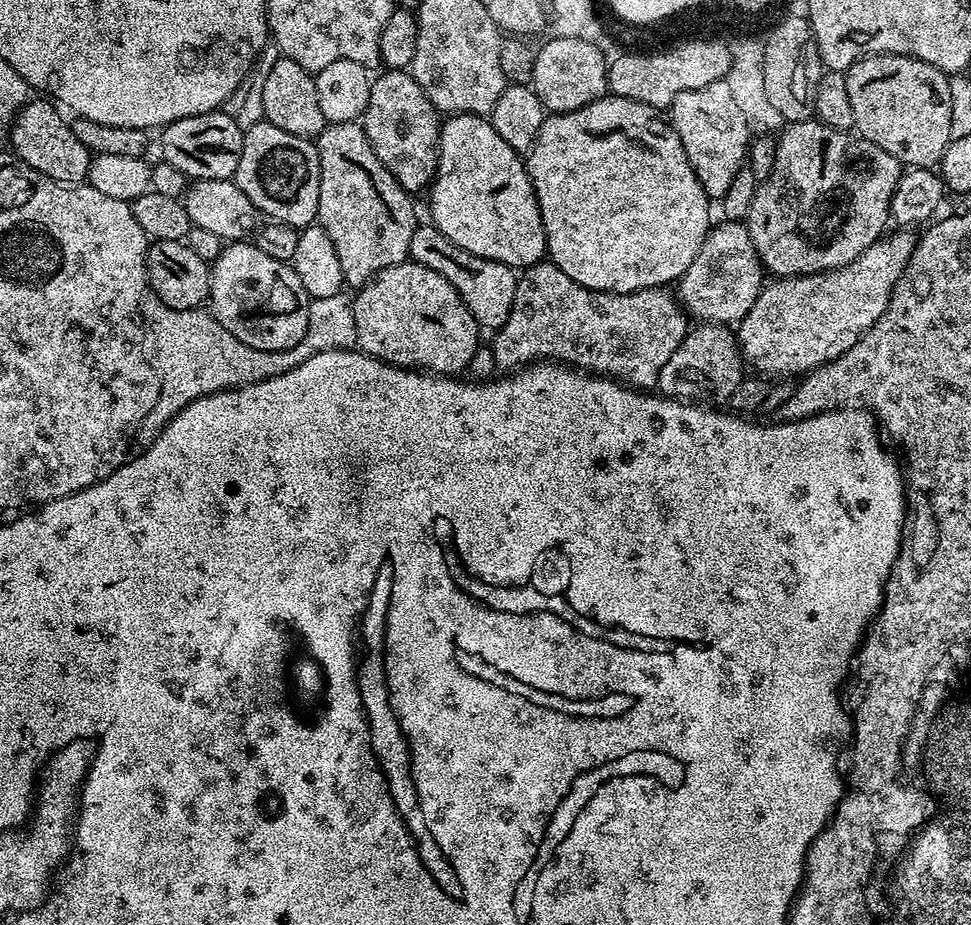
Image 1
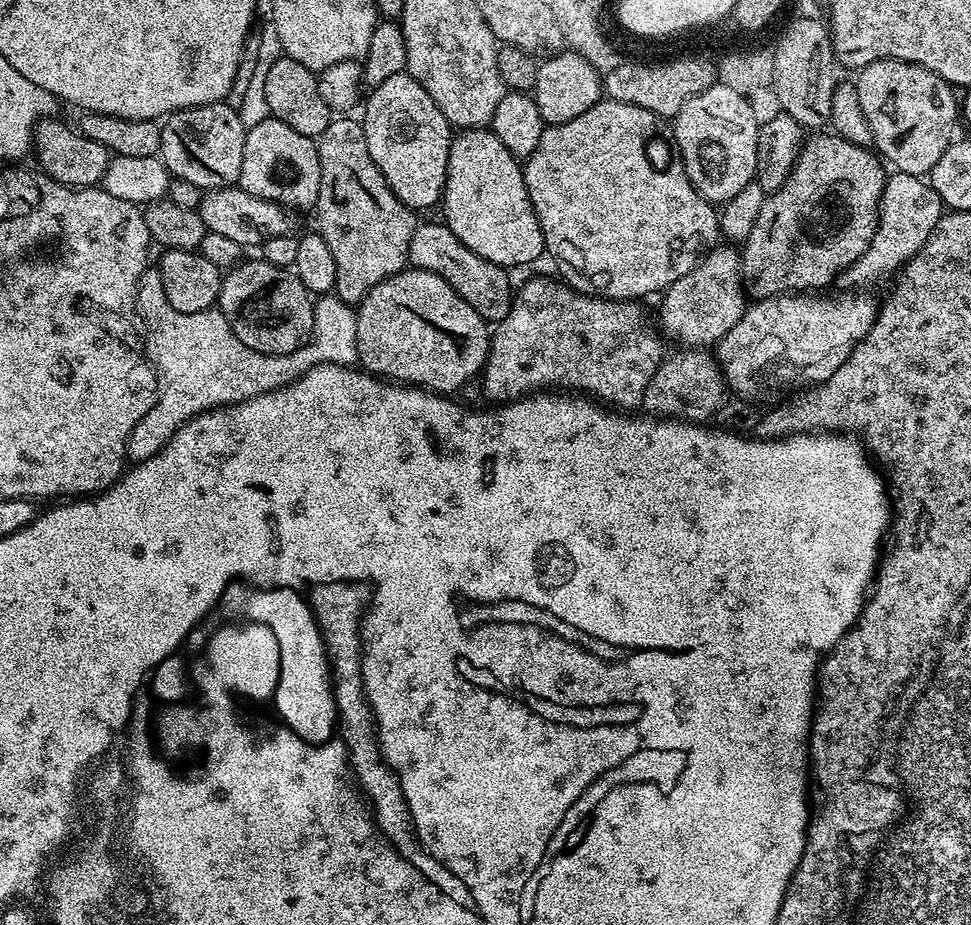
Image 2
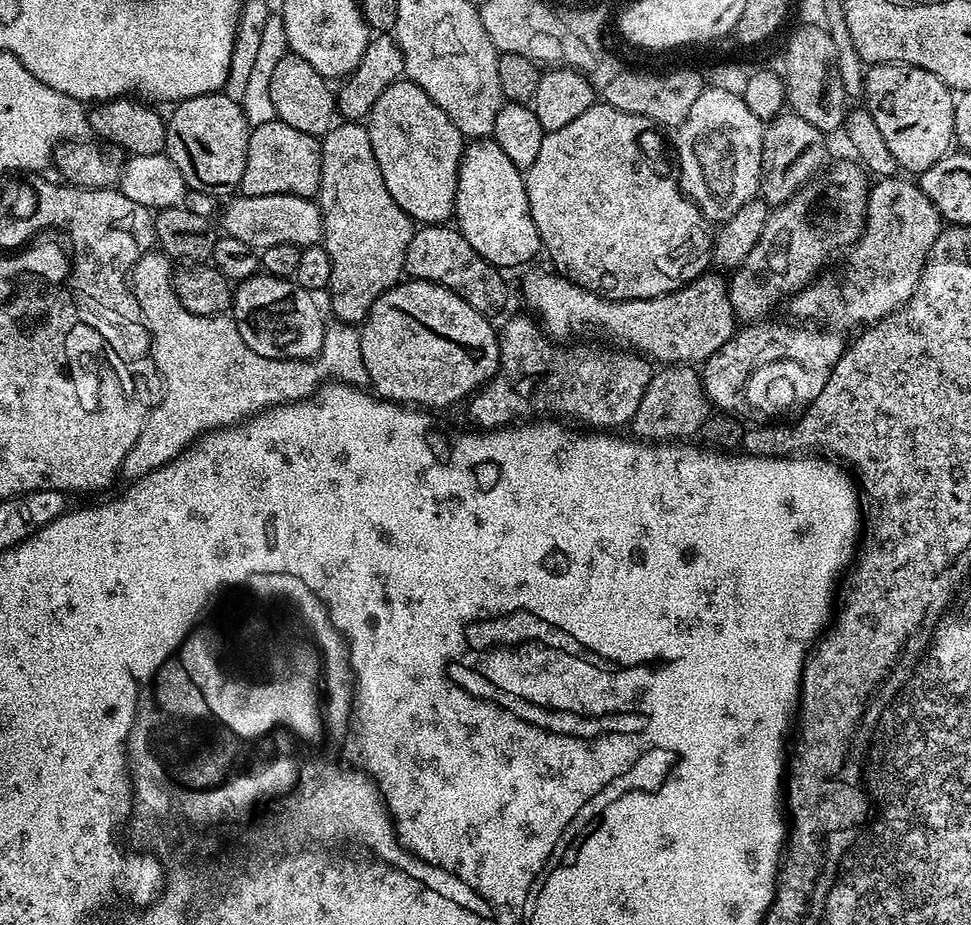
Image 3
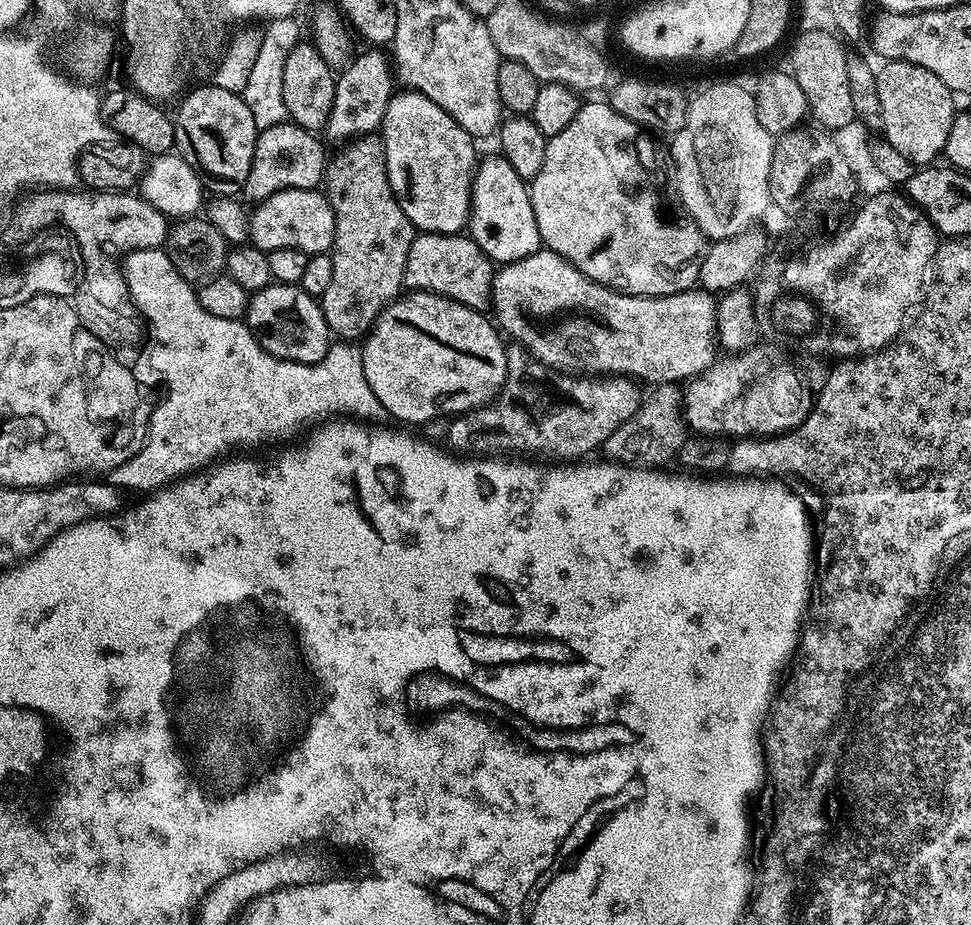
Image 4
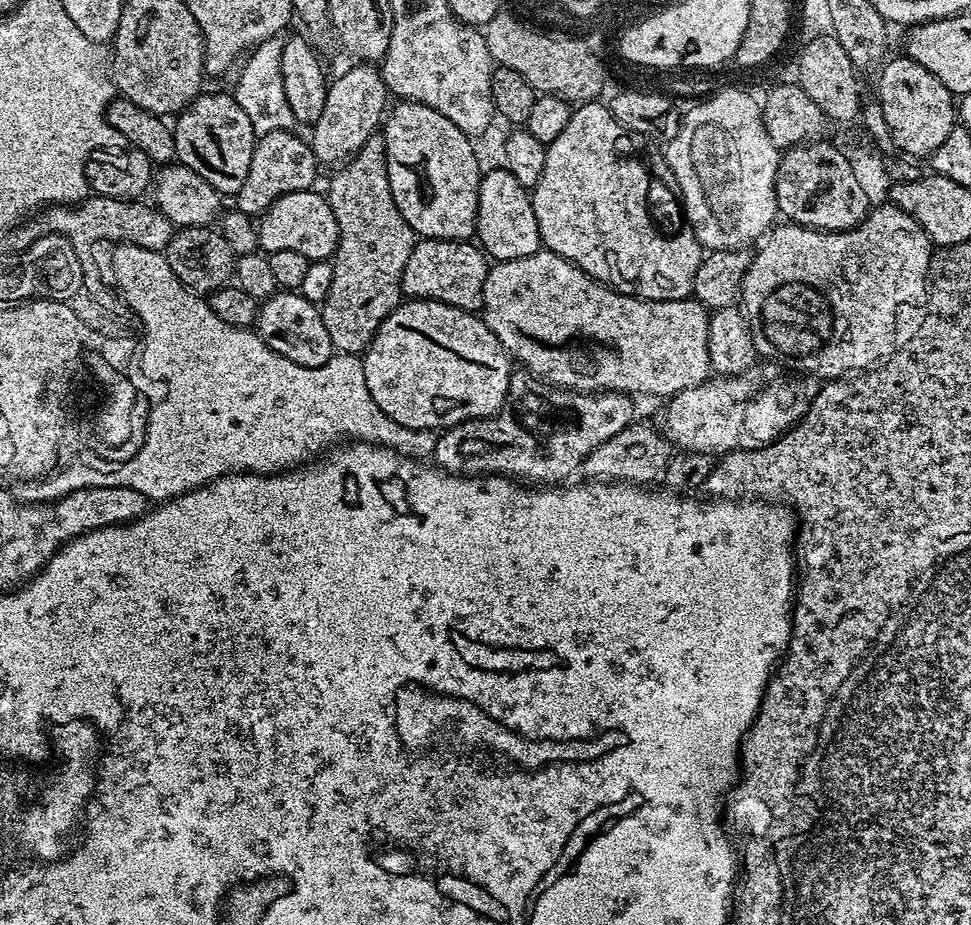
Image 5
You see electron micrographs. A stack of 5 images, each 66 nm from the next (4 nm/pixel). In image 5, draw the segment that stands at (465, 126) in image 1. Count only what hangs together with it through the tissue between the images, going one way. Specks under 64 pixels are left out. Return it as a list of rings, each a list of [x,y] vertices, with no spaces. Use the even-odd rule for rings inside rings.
[[[503,166],[492,168],[489,172],[487,169],[481,175],[474,236],[479,247],[496,262],[526,258],[541,251],[538,218],[534,218],[529,189],[520,185],[518,178],[514,178],[514,174],[510,174]]]

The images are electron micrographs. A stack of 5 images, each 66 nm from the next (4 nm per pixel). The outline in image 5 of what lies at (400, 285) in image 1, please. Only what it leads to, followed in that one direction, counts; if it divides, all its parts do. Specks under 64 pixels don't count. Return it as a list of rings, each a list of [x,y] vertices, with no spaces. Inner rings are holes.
[[[405,299],[387,316],[382,322],[382,326],[378,326],[378,330],[374,334],[374,338],[368,343],[362,359],[366,370],[366,387],[370,389],[370,395],[374,397],[374,402],[378,402],[378,410],[382,410],[382,414],[386,414],[391,420],[402,426],[414,430],[426,430],[427,432],[452,428],[467,420],[481,420],[483,416],[494,415],[506,398],[506,390],[510,386],[510,378],[514,371],[514,364],[508,351],[504,349],[502,342],[498,342],[498,338],[490,330],[490,326],[485,324],[477,313],[458,310],[454,306],[443,304],[437,300]]]

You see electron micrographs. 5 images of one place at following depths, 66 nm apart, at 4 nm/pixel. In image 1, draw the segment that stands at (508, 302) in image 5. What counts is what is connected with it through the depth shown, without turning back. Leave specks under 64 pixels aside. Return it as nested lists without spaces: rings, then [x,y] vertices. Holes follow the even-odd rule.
[[[721,222],[709,231],[694,262],[678,281],[678,299],[689,317],[709,324],[735,325],[754,306],[766,283],[764,265],[760,263],[747,227],[740,222]]]

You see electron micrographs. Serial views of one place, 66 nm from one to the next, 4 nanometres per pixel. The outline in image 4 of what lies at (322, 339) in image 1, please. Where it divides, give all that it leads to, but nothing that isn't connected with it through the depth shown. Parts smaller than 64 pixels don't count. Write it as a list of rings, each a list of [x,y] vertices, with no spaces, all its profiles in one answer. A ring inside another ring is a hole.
[[[145,250],[132,259],[128,266],[128,280],[131,280],[137,302],[154,322],[158,352],[163,357],[160,364],[171,381],[172,391],[168,403],[152,412],[148,439],[140,449],[139,456],[130,461],[131,466],[116,469],[114,480],[121,489],[133,488],[139,494],[151,494],[179,480],[181,476],[203,469],[217,458],[236,450],[231,448],[239,444],[256,444],[259,440],[284,436],[307,420],[316,422],[337,414],[362,422],[380,422],[383,421],[380,419],[385,419],[384,408],[378,398],[374,398],[370,382],[366,382],[366,370],[362,366],[364,349],[359,343],[329,343],[326,358],[317,364],[299,364],[271,356],[252,337],[243,319],[223,320],[204,310],[199,304],[197,289],[182,278],[164,250]]]

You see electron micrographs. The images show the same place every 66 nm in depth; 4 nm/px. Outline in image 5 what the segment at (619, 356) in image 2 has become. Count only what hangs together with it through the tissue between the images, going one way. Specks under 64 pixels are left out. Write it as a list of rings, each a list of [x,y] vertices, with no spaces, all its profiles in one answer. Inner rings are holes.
[[[516,370],[506,398],[494,415],[467,420],[437,435],[434,460],[449,474],[499,474],[532,486],[564,482],[602,442],[633,423],[632,400],[623,392],[586,393],[558,388]]]

